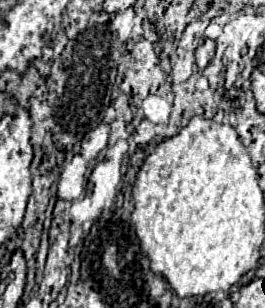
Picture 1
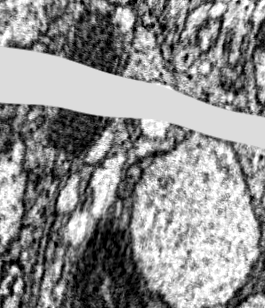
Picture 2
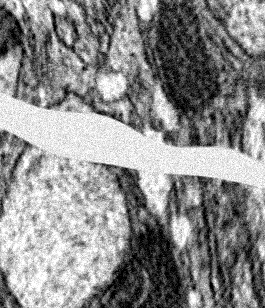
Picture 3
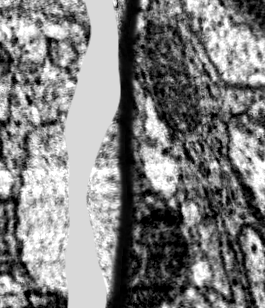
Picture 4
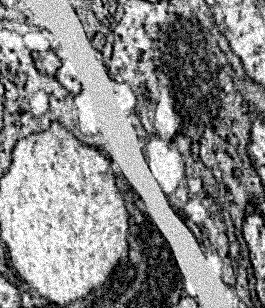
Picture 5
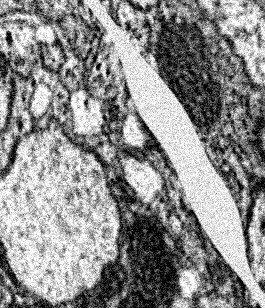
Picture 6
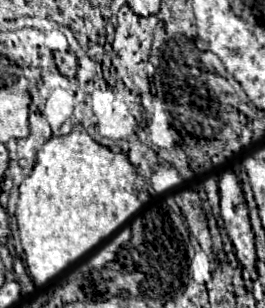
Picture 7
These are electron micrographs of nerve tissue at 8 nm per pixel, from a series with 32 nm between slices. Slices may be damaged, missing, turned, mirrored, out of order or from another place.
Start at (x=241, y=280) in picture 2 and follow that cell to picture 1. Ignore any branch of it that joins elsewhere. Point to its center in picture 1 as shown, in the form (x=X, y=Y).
(x=198, y=215)

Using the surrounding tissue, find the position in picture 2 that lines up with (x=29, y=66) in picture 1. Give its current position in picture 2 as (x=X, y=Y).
(x=34, y=38)

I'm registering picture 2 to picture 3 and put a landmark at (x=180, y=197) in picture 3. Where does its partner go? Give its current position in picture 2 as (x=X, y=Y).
(x=79, y=197)

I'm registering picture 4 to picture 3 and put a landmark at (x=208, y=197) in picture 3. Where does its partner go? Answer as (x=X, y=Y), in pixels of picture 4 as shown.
(x=211, y=189)

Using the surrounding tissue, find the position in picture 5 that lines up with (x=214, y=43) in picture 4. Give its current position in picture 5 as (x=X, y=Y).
(x=240, y=34)

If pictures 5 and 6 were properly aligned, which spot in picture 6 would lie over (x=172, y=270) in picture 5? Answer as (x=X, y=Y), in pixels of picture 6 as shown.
(x=160, y=273)

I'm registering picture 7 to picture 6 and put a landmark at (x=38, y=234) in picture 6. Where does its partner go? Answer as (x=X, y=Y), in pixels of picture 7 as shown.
(x=61, y=239)

